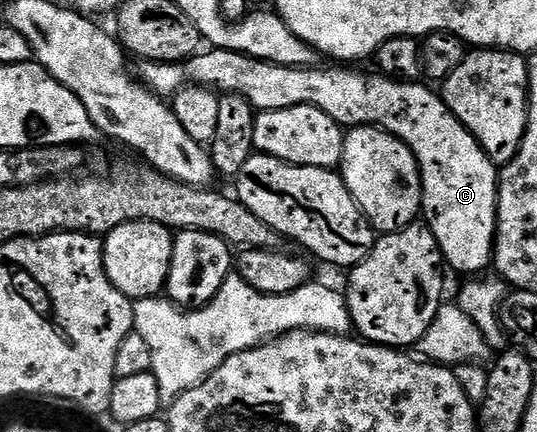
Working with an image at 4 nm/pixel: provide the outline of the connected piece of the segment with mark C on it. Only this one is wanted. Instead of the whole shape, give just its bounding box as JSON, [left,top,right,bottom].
[140,50,500,274]

